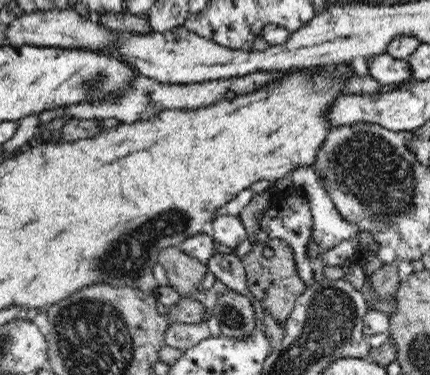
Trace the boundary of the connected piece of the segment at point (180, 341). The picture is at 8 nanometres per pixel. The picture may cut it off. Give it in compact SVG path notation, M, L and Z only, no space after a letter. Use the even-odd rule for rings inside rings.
M209 316L207 323L200 320L200 323L184 324L175 323L169 325L164 332L163 340L170 347L180 350L187 350L194 347L197 343L208 339L210 336L219 336L220 326L216 316Z

